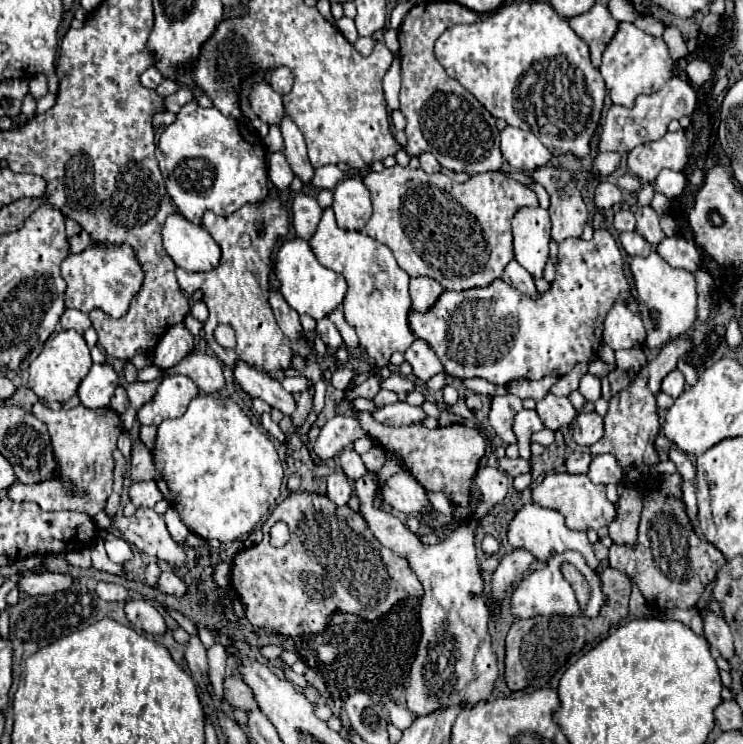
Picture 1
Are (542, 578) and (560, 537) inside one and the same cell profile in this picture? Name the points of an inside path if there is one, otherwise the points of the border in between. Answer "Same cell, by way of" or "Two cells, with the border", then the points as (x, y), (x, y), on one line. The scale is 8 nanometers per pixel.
Two cells, with the border (541, 565), (547, 564), (547, 561), (555, 555), (573, 550), (578, 551), (582, 558), (585, 558), (585, 563), (595, 570)

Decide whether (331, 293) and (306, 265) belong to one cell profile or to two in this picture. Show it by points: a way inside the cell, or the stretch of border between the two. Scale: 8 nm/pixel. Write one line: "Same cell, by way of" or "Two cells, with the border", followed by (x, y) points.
Same cell, by way of (309, 286)

